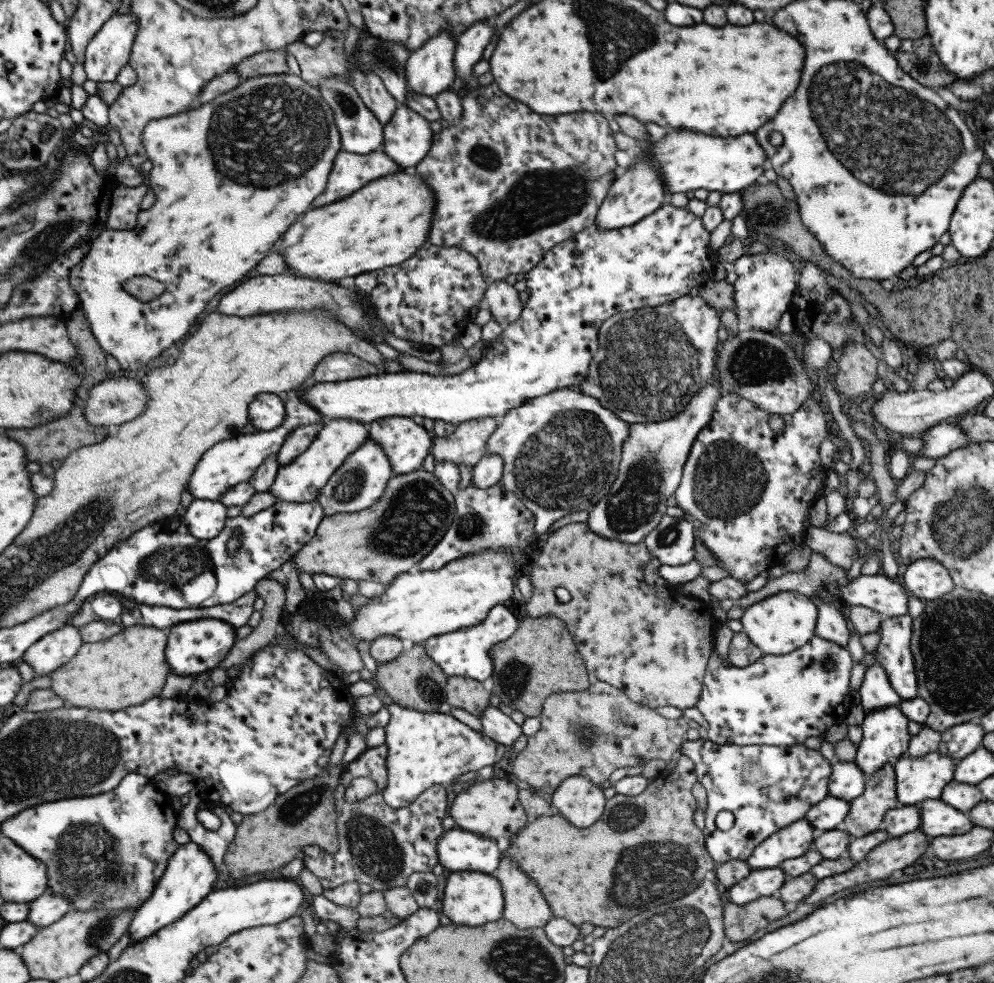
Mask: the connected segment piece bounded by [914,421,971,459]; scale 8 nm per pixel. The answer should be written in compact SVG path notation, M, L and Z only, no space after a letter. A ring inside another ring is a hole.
M952 421L941 423L919 435L926 445L914 457L930 457L940 459L952 450L968 446L971 443L969 436L960 430Z

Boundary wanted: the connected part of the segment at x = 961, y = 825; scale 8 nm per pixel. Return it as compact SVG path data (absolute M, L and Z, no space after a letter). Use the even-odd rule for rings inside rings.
M928 799L919 805L921 825L918 829L931 838L942 834L964 834L972 828L967 813L956 810L942 799Z

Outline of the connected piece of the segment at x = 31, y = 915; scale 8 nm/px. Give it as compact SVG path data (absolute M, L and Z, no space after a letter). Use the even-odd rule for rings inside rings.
M46 892L29 903L27 920L39 929L58 922L71 908L72 903L62 894Z

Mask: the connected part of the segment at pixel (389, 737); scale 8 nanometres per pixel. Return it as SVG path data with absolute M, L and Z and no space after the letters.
M395 702L384 708L389 712L389 720L385 725L388 758L387 785L383 797L392 808L411 805L421 792L431 786L454 783L462 774L494 766L506 751L506 746L473 730L451 714L420 712Z

